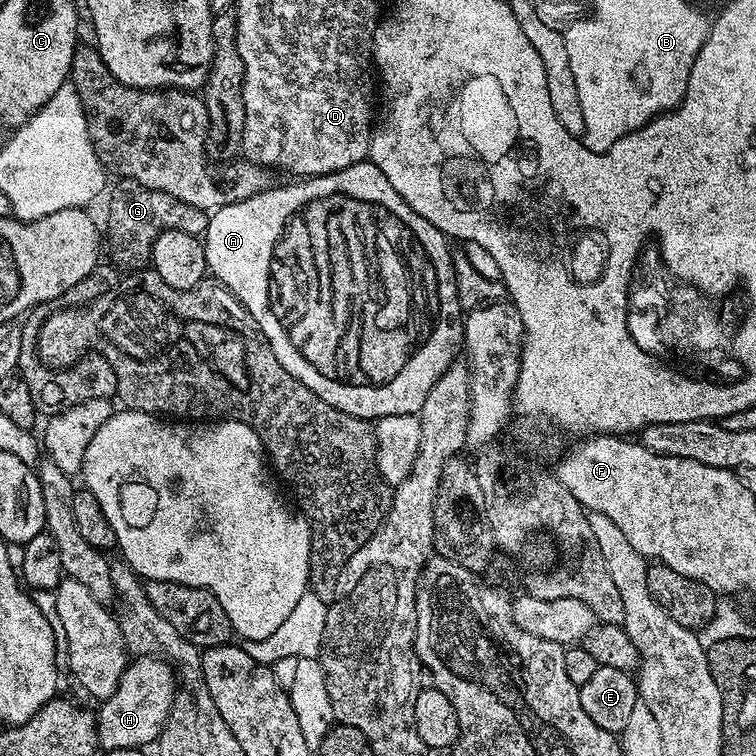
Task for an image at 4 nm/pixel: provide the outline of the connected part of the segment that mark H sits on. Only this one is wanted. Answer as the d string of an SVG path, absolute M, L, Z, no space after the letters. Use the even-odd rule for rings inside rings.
M137 656L125 667L118 686L99 705L96 743L105 753L123 748L143 749L157 739L176 697L178 676L173 665L159 656Z

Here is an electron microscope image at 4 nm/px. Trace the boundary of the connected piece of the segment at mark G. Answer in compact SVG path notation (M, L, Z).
M121 179L119 183L108 200L106 244L107 247L108 244L112 247L111 259L121 269L143 269L152 259L152 246L158 234L166 230L182 230L191 236L203 237L204 231L208 229L209 213L198 206L190 206L171 194L162 194L162 190L150 190L150 186L142 186L133 180Z

